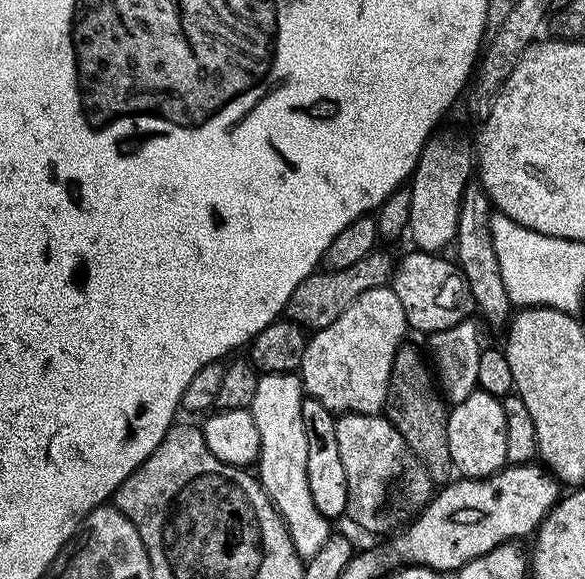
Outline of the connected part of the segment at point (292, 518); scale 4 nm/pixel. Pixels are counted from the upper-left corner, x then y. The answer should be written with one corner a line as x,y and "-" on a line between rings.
290,371
260,374
249,410
259,434
258,486
262,487
282,517
300,559
306,561
331,538
333,528
329,520
319,512
317,505
313,505
313,493
309,493
309,445
303,424
304,398
303,380
298,374

